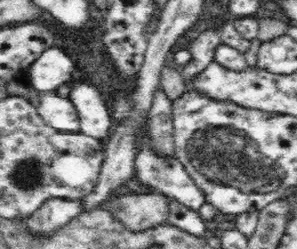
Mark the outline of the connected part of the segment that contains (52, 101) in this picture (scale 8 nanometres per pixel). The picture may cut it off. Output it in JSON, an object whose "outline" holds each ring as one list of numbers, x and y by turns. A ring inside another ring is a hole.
{"outline":[[41,91,39,101,37,112,47,126,62,133,80,132,79,117,72,100,58,96,55,91]]}

